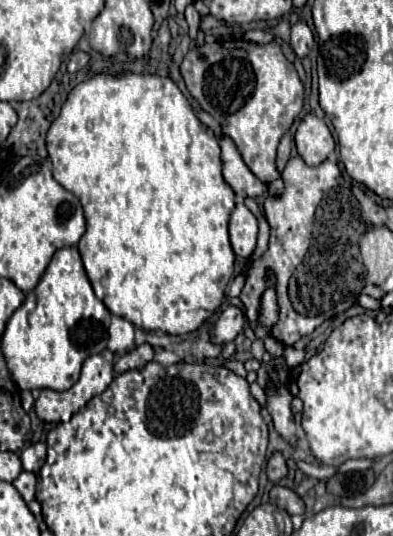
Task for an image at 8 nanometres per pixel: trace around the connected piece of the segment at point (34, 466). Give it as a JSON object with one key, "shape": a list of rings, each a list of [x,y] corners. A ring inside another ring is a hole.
{"shape":[[[42,442],[32,444],[32,446],[28,446],[28,448],[22,450],[20,458],[22,458],[22,466],[24,466],[26,472],[38,474],[40,468],[42,468],[42,464],[46,462],[46,446]]]}

